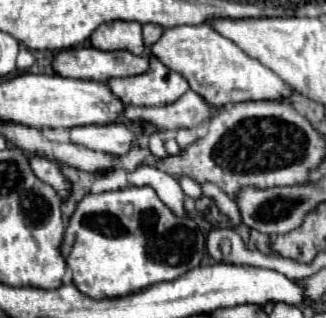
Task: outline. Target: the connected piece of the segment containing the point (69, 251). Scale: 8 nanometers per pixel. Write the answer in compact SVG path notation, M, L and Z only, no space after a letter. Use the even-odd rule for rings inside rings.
M127 187L99 195L89 193L83 197L71 215L69 225L65 227L61 253L73 273L75 287L93 299L105 299L137 293L153 283L173 281L181 277L191 267L197 267L201 263L205 253L205 237L191 217L177 217L151 187Z

